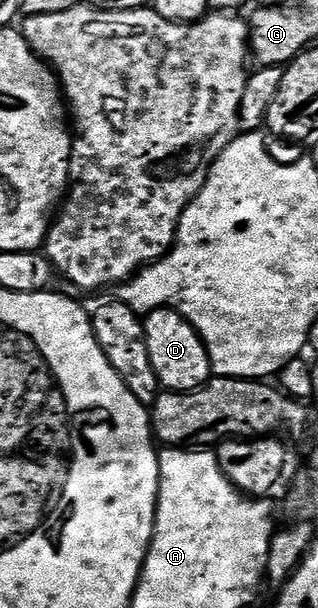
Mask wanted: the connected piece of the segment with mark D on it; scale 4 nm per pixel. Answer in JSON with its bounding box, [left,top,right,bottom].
[143,308,212,392]

